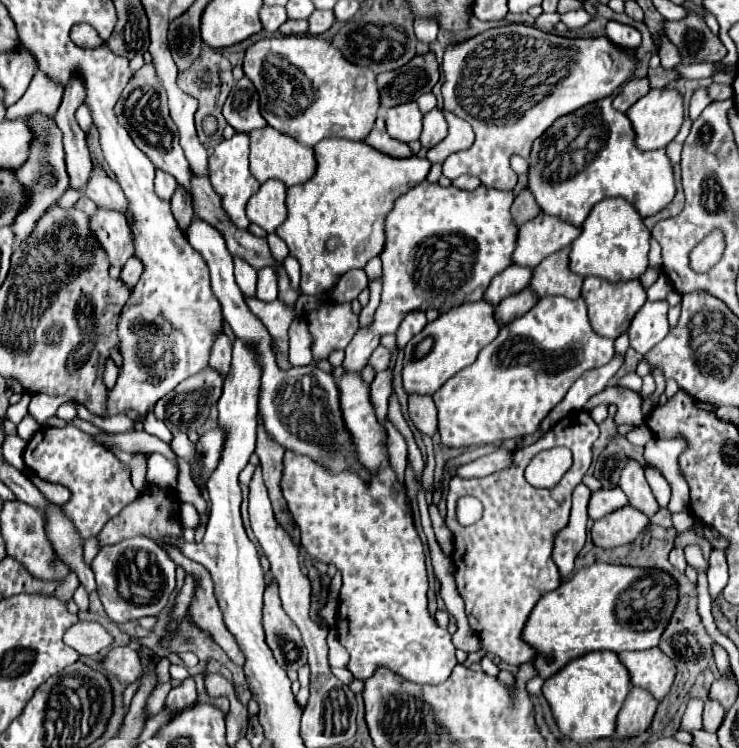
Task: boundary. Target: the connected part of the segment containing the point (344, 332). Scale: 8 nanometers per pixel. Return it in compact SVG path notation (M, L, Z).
M324 303L318 309L306 311L308 331L314 339L312 359L328 359L332 351L346 349L359 329L358 315L352 311L351 303Z

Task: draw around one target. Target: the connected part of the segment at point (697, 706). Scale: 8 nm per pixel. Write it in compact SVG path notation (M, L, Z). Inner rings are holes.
M692 697L688 701L688 707L686 707L686 713L682 717L682 725L680 729L682 731L694 731L694 729L700 729L702 727L702 701Z

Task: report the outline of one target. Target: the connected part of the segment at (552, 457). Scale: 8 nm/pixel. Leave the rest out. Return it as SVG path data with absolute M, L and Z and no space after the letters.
M554 447L538 453L526 467L526 479L534 487L552 487L572 465L572 453L566 447Z

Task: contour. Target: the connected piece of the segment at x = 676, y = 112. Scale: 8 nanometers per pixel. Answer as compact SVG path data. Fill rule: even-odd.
M652 89L648 95L638 99L630 111L626 113L634 127L634 143L640 151L652 151L652 149L664 149L680 131L680 125L684 121L684 107L682 97L676 89Z

